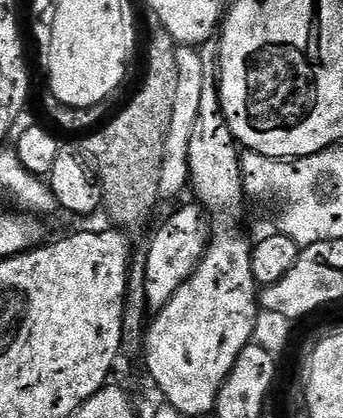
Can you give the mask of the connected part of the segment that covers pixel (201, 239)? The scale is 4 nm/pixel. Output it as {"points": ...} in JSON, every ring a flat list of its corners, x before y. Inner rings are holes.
{"points":[[191,201,187,207,174,211,158,227,158,232,150,239,150,248,144,252,146,261,146,305,150,309,160,309,172,301,176,289,192,277,194,270,206,252,206,244,212,238,212,223,207,212,197,202]]}

